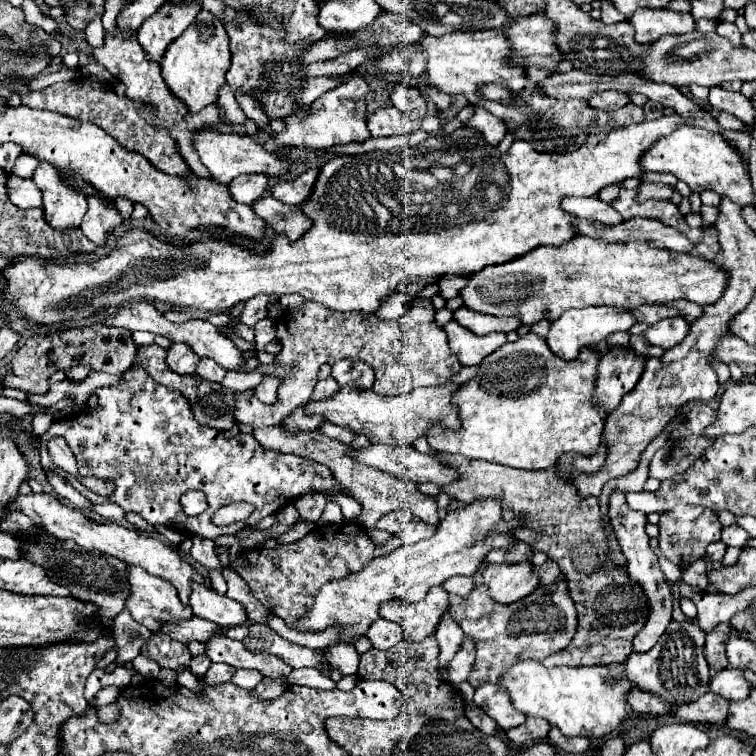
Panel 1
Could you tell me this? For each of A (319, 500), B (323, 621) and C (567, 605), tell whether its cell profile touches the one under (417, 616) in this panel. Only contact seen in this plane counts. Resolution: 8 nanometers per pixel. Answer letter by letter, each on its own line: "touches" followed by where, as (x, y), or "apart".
A: apart
B: touches (405, 601)
C: touches (449, 604)

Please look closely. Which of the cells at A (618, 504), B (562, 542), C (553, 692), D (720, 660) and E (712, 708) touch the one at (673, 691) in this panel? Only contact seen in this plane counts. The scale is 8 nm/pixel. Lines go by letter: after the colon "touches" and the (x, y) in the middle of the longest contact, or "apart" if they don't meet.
A: touches (652, 646)
B: touches (627, 656)
C: touches (627, 675)
D: touches (704, 655)
E: touches (692, 702)

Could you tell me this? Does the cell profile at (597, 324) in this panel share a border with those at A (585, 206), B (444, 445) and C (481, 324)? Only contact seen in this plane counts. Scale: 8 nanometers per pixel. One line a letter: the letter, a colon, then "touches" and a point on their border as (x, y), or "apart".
A: apart
B: touches (561, 357)
C: apart

